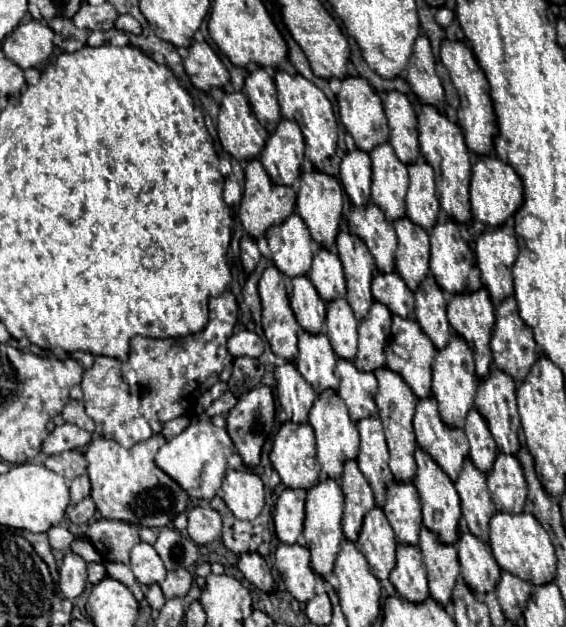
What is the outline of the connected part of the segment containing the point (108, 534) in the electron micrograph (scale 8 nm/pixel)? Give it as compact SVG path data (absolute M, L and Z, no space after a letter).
M96 520L88 524L86 538L98 550L104 562L128 564L128 554L140 542L138 528L120 520Z

